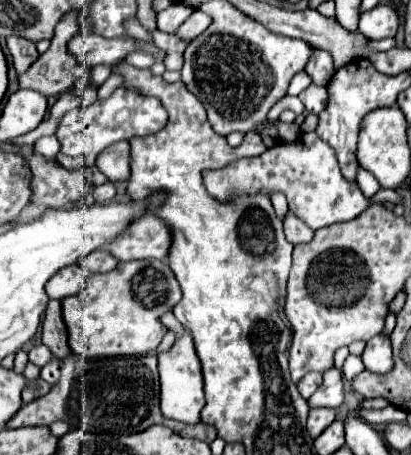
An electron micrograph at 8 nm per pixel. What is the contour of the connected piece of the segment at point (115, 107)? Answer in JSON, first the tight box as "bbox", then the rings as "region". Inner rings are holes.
{"bbox":[55,87,167,165],"region":[[[119,87],[109,99],[95,101],[93,105],[77,109],[77,117],[75,117],[75,109],[65,113],[55,135],[61,143],[61,153],[69,157],[83,157],[85,165],[93,165],[97,155],[107,145],[135,135],[157,133],[165,127],[165,123],[167,123],[167,111],[163,109],[159,99],[143,97],[137,91],[127,91],[125,87]]]}

